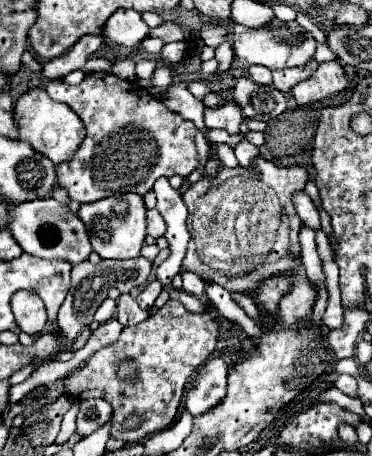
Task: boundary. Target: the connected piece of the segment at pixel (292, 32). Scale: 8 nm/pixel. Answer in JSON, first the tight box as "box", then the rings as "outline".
{"box":[229,18,315,70],"outline":[[[273,18],[263,28],[245,28],[245,26],[231,26],[229,38],[233,44],[233,52],[237,58],[245,60],[247,64],[261,64],[265,68],[277,70],[277,68],[293,68],[293,66],[305,66],[309,58],[315,54],[315,38],[303,30],[295,20],[283,22]]]}

